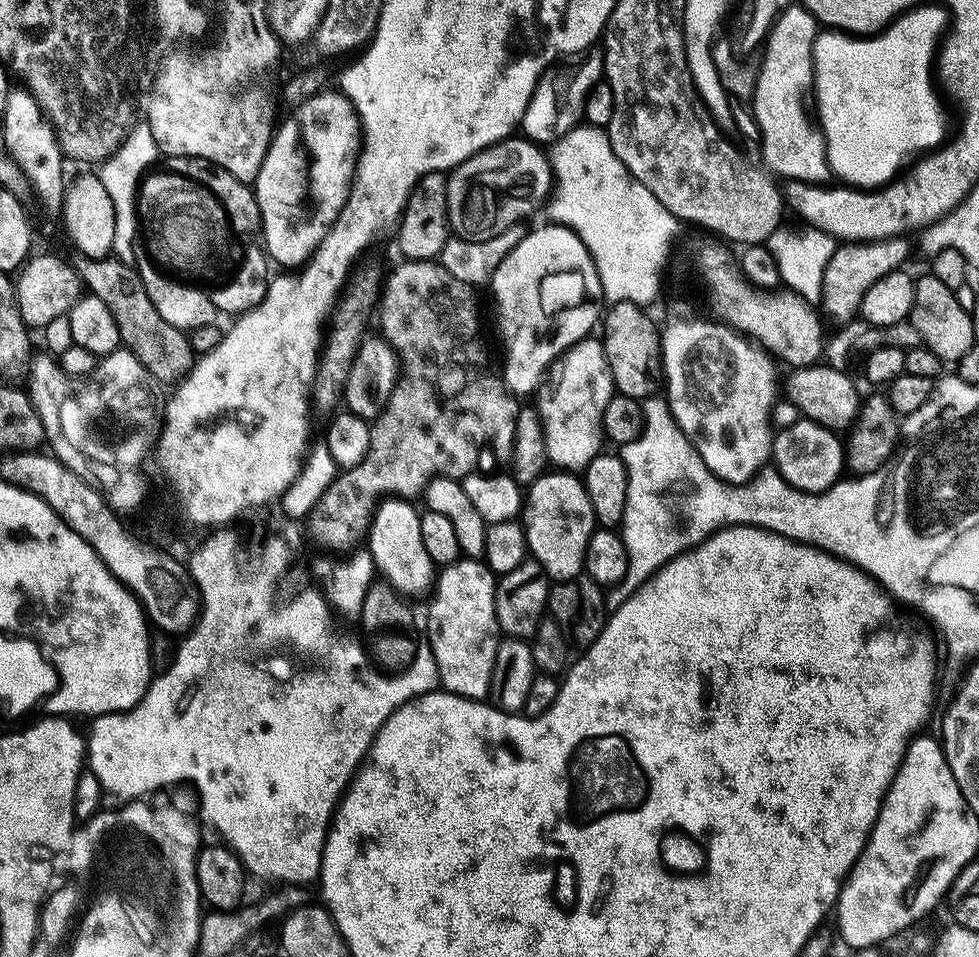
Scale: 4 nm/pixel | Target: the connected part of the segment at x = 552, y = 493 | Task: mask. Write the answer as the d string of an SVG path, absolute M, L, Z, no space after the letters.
M548 470L533 484L527 485L522 500L522 523L531 559L540 563L549 581L573 580L584 572L586 542L590 542L590 534L596 531L598 525L594 506L590 506L590 494L586 494L586 486L579 475L567 470Z

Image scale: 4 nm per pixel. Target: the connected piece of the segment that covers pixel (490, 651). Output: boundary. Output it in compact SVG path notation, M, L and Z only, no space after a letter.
M461 558L443 565L434 580L436 597L428 604L428 636L426 643L432 647L436 659L436 673L440 676L439 687L467 700L481 702L489 699L491 674L494 673L495 655L502 639L500 623L496 617L494 598L497 577L488 565L476 558Z

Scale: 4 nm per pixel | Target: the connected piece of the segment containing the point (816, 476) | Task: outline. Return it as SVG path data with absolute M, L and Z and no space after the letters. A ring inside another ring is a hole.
M796 418L793 424L775 433L771 463L790 486L803 492L825 492L836 485L843 473L840 471L846 468L846 448L840 439L837 433L823 428L821 424Z

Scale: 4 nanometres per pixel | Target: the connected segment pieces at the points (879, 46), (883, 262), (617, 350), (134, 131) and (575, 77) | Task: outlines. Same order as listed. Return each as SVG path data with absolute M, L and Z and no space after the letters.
M941 5L922 6L920 8L916 6L905 13L901 13L900 16L896 17L880 33L871 36L855 36L838 30L824 30L817 34L815 44L813 45L812 60L816 108L820 111L820 124L818 120L818 128L824 137L824 145L828 151L828 166L831 175L833 177L837 176L840 179L837 181L843 182L845 185L851 186L856 190L875 190L895 180L901 169L913 158L919 157L921 154L927 153L929 150L935 149L937 146L945 143L944 108L940 105L939 98L936 97L936 88L932 85L932 76L934 80L936 53L940 41L945 35L949 20L950 16L947 9Z
M887 236L884 240L861 240L859 242L841 243L833 252L833 256L825 266L822 278L821 296L822 308L825 313L840 320L851 321L860 311L860 302L866 290L878 282L886 274L895 272L905 267L908 260L908 244L905 237Z
M618 302L611 305L602 316L602 339L606 362L610 362L612 387L619 395L641 402L655 396L662 388L662 361L660 358L661 329L647 316L639 304Z
M136 122L128 129L128 137L120 143L120 149L103 161L98 168L102 186L106 186L106 194L110 194L110 202L114 202L114 242L111 255L124 264L136 263L134 258L134 246L138 243L136 198L141 180L153 167L151 164L155 162L156 156L160 155L161 150L154 142L154 134L150 134L150 126L147 122Z
M589 51L576 62L577 64L573 68L553 66L540 75L528 108L524 111L524 117L520 119L520 128L527 139L541 146L551 146L562 139L571 128L577 127L581 123L588 94L597 84L601 83L604 75L603 51Z

